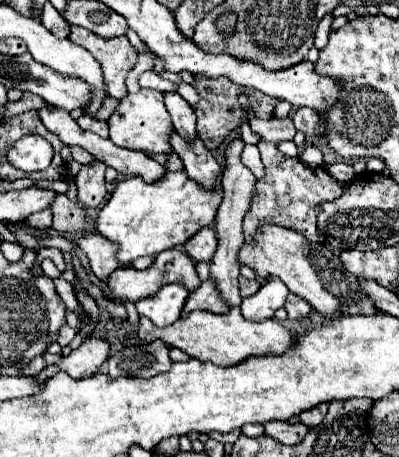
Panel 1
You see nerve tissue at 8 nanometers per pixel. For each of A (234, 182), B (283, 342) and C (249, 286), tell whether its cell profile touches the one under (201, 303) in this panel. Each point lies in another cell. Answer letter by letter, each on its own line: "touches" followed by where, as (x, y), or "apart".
A: touches (219, 293)
B: touches (206, 311)
C: apart

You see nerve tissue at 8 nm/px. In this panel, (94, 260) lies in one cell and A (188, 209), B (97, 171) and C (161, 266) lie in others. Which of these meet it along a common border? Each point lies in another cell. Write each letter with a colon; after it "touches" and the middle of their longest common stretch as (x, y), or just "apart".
A: touches (109, 241)
B: apart
C: touches (111, 273)

